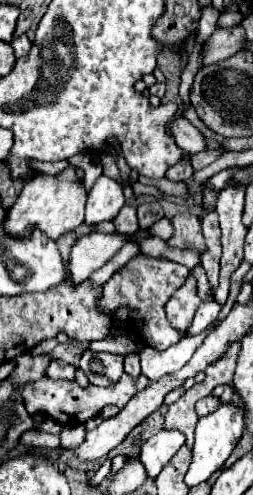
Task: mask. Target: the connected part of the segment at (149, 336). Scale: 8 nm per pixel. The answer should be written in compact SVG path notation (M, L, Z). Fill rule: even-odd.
M139 254L125 268L121 268L119 272L115 272L109 278L109 282L107 282L109 286L103 286L99 310L103 314L115 314L119 308L125 306L131 312L131 320L135 320L135 324L139 326L139 328L135 328L135 332L139 334L143 344L147 344L155 350L165 350L171 344L177 344L181 338L181 334L175 328L171 328L171 324L165 316L165 304L173 296L173 292L185 282L187 274L189 274L187 266L181 266L181 264L165 258ZM123 280L127 286L123 286Z

